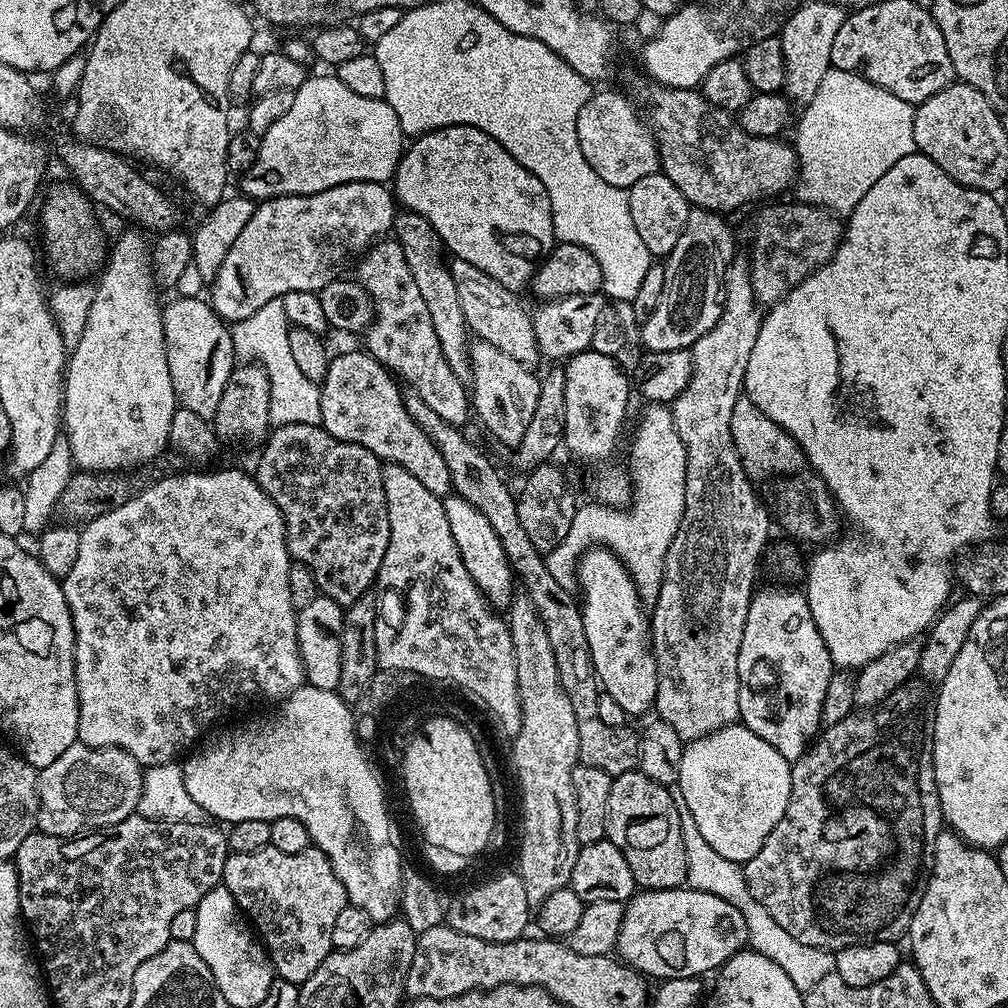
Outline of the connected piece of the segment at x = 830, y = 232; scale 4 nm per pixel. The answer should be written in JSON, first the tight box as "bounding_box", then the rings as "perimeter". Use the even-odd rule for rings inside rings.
{"bounding_box":[746,204,842,306],"perimeter":[[[776,204],[768,208],[756,220],[756,229],[752,232],[752,253],[746,256],[750,270],[750,282],[754,286],[754,294],[761,305],[771,306],[794,286],[798,286],[816,268],[820,268],[835,254],[840,245],[842,224],[827,207],[814,204]]]}

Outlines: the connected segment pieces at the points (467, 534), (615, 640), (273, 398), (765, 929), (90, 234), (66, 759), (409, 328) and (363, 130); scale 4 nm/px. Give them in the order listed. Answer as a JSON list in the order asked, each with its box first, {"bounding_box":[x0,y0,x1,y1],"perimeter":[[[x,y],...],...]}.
[{"bounding_box":[443,494,514,609],"perimeter":[[[449,494],[443,497],[443,502],[446,522],[450,525],[450,535],[458,546],[458,554],[462,554],[462,563],[466,565],[470,578],[474,578],[478,590],[484,592],[484,597],[493,609],[507,609],[514,595],[514,589],[508,585],[513,583],[514,573],[506,558],[506,550],[502,550],[502,542],[498,542],[498,534],[494,534],[487,518],[475,506],[470,506],[466,498]]]},{"bounding_box":[578,548,658,718],"perimeter":[[[591,548],[589,552],[585,552],[580,557],[578,565],[578,603],[580,605],[580,614],[582,616],[582,626],[586,632],[586,642],[592,665],[596,671],[596,679],[599,687],[602,689],[603,695],[614,698],[614,702],[618,702],[618,706],[622,706],[622,710],[626,710],[629,717],[636,718],[643,712],[651,713],[656,702],[656,691],[658,690],[658,670],[656,669],[656,656],[652,652],[652,641],[650,639],[650,620],[646,615],[645,605],[642,603],[634,578],[626,570],[626,566],[621,560],[614,555],[608,548]]]},{"bounding_box":[231,299,320,425],"perimeter":[[[280,299],[266,302],[266,306],[255,311],[250,318],[231,325],[235,359],[240,362],[255,362],[267,374],[270,382],[270,425],[320,424],[320,385],[310,382],[310,378],[306,378],[306,374],[298,370],[290,351],[289,327],[286,310],[282,310]]]},{"bounding_box":[676,799,836,993],"perimeter":[[[677,799],[676,809],[678,810],[678,822],[682,826],[682,838],[686,850],[687,887],[722,898],[726,902],[730,902],[730,906],[739,910],[746,918],[747,947],[753,952],[770,958],[770,962],[774,962],[786,974],[786,978],[790,978],[790,982],[794,982],[798,991],[802,993],[810,991],[821,978],[826,978],[826,974],[834,972],[836,957],[833,953],[822,950],[818,946],[806,946],[802,942],[798,942],[798,938],[791,936],[787,930],[782,930],[782,926],[778,926],[778,922],[774,922],[774,918],[770,918],[770,910],[766,910],[766,906],[762,906],[750,894],[746,886],[743,867],[737,861],[722,858],[722,854],[718,854],[718,850],[714,850],[714,846],[710,846],[710,842],[706,842],[706,838],[702,838],[698,826],[694,826],[696,813],[686,807],[685,800]]]},{"bounding_box":[40,184,110,282],"perimeter":[[[68,184],[54,189],[45,198],[44,209],[40,212],[40,232],[48,247],[48,264],[53,274],[61,276],[59,279],[64,282],[84,282],[101,271],[110,244],[104,241],[104,232],[96,221],[97,209],[92,201],[79,188]]]},{"bounding_box":[36,743,144,838],"perimeter":[[[74,743],[50,766],[39,769],[40,809],[36,827],[51,836],[71,838],[122,822],[136,812],[143,781],[144,768],[126,750]]]},{"bounding_box":[355,238,470,426],"perimeter":[[[381,238],[359,257],[355,265],[355,279],[369,292],[373,302],[375,316],[363,333],[363,347],[379,364],[387,366],[411,391],[416,392],[444,421],[453,426],[463,425],[463,420],[470,416],[470,392],[465,381],[450,370],[450,362],[446,362],[446,354],[442,354],[442,346],[438,344],[438,334],[434,330],[430,310],[422,299],[418,286],[414,283],[414,274],[410,274],[410,266],[406,266],[406,254],[402,254],[402,246],[395,238]]]},{"bounding_box":[239,74,406,202],"perimeter":[[[312,74],[300,88],[295,89],[290,111],[260,136],[258,158],[239,177],[239,191],[252,201],[259,202],[279,196],[318,194],[346,182],[388,184],[395,177],[405,147],[406,137],[398,116],[384,99],[362,98],[362,94],[354,94],[354,90],[350,90],[335,74]]]}]

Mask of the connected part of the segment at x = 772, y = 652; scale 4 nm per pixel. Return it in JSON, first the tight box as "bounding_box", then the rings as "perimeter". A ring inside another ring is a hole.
{"bounding_box":[738,588,834,762],"perimeter":[[[763,588],[752,594],[742,650],[738,650],[740,720],[774,746],[782,758],[795,762],[821,731],[822,706],[834,665],[818,626],[814,626],[807,595],[792,588]]]}

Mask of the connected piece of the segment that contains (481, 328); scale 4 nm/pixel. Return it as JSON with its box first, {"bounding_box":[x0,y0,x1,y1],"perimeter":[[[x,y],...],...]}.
{"bounding_box":[450,259,542,369],"perimeter":[[[453,259],[450,267],[458,286],[458,303],[462,306],[462,314],[469,331],[475,337],[490,342],[490,346],[502,350],[502,354],[510,354],[510,358],[514,358],[514,362],[521,366],[539,369],[542,357],[538,338],[534,334],[529,309],[520,305],[521,297],[502,286],[502,282],[494,282],[490,274],[482,274],[478,266],[470,266],[470,262]]]}

